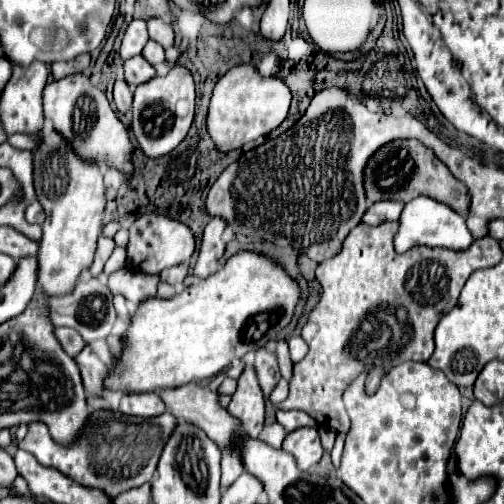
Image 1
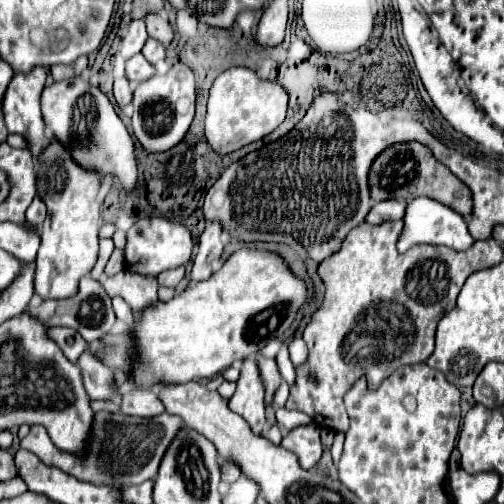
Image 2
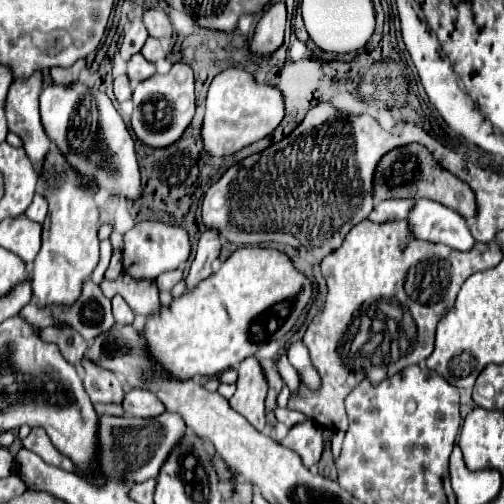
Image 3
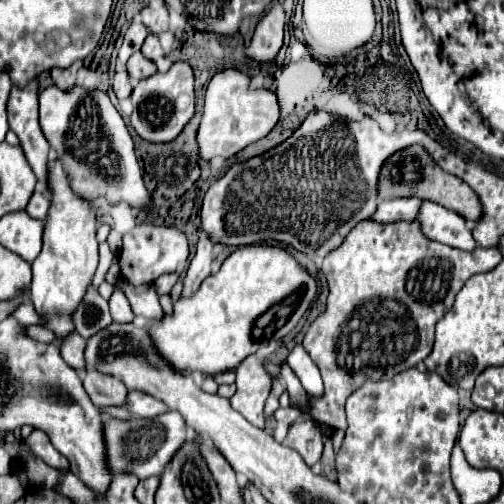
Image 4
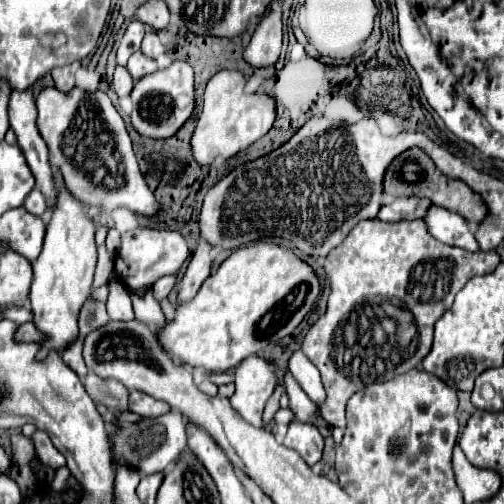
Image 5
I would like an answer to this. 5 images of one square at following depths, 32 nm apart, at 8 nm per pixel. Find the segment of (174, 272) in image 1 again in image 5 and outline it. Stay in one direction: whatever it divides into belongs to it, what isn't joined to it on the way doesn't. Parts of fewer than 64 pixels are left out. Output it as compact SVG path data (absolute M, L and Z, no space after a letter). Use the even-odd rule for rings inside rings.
M162 276L162 278L152 286L156 300L162 300L164 296L168 296L174 284L176 284L176 276Z

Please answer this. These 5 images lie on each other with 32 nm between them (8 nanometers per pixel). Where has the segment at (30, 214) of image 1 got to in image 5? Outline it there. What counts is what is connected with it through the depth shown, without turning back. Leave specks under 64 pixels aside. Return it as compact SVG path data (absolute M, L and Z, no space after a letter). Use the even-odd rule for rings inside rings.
M34 188L34 190L30 192L30 196L28 196L28 200L26 200L24 208L26 208L30 214L36 214L36 216L44 216L44 212L46 212L48 204L46 204L46 200L44 200L42 192Z

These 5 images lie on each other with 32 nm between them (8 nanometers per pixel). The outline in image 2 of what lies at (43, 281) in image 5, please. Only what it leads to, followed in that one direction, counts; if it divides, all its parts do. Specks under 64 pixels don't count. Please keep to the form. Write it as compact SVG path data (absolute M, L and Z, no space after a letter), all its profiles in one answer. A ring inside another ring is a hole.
M50 136L48 138L50 144L48 148L44 148L44 152L40 156L36 156L36 188L38 188L38 196L40 200L44 200L48 216L42 224L40 230L40 250L36 256L36 294L42 300L50 300L50 298L68 298L76 294L78 282L84 274L88 274L96 262L96 254L98 254L98 232L102 226L102 204L98 202L98 194L102 188L102 176L98 170L86 170L80 164L76 164L76 160L72 160L68 156L68 152L64 152L64 148L60 148L60 142Z

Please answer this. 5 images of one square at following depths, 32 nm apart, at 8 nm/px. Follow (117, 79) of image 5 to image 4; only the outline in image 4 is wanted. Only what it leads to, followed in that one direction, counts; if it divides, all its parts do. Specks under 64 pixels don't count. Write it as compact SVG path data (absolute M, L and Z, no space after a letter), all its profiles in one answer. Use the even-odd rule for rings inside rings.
M118 72L118 74L114 76L114 82L112 82L112 86L114 86L114 94L116 94L116 98L118 98L118 100L122 100L122 98L128 98L128 96L132 94L130 78L128 78L128 74L126 74L126 72Z

